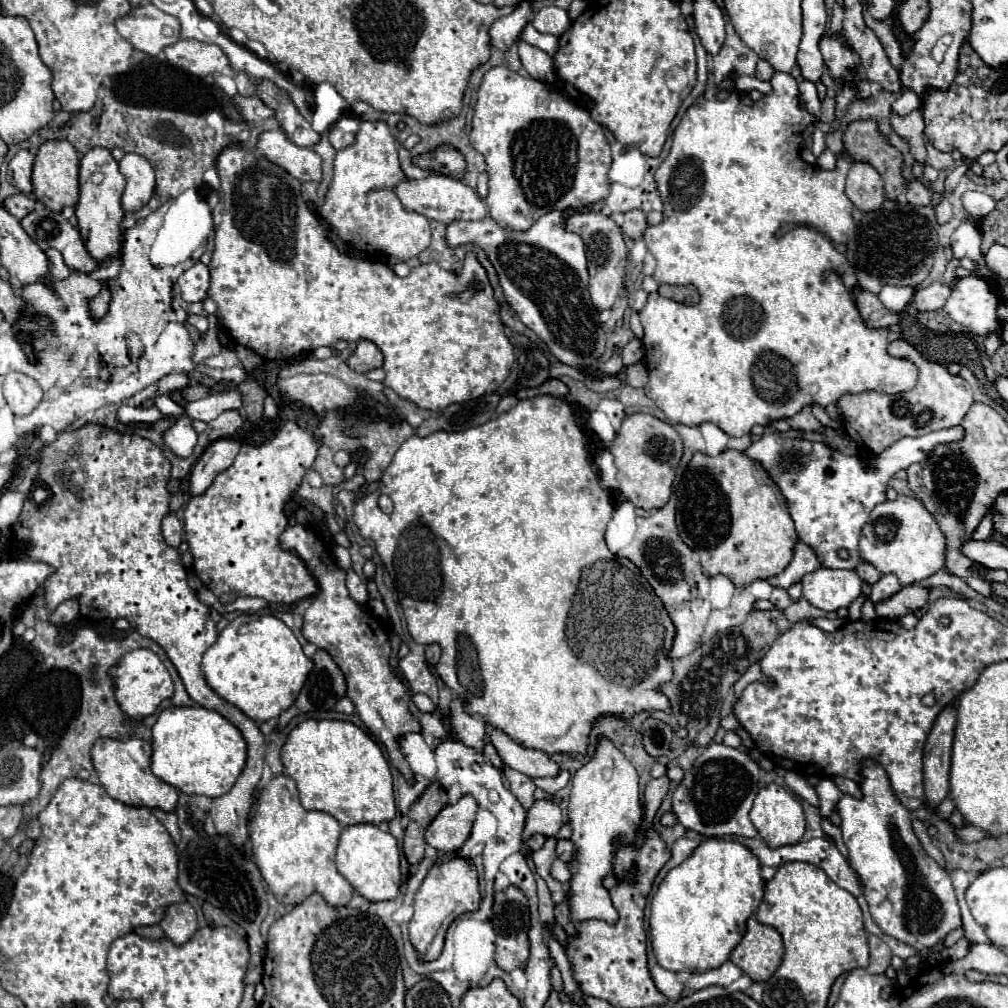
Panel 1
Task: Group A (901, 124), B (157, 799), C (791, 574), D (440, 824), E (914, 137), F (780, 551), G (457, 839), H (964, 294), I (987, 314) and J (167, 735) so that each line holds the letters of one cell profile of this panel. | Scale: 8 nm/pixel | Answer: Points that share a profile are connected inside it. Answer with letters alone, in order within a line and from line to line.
A E
B
C
D G
F
H I
J

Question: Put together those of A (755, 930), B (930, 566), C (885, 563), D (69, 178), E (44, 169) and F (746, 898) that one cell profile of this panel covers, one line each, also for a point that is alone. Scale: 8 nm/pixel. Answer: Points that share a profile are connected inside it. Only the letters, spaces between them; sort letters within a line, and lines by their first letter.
A
B C
D E
F

